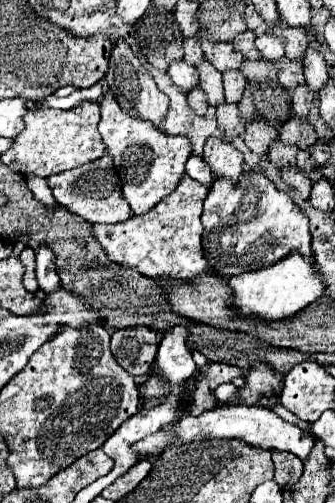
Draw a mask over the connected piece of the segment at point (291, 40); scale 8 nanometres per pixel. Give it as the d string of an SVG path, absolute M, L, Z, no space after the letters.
M283 19L277 21L277 25L271 27L273 33L283 35L285 39L285 55L289 59L303 59L303 53L309 45L309 39L305 35L305 31L297 31L297 27L289 27Z

